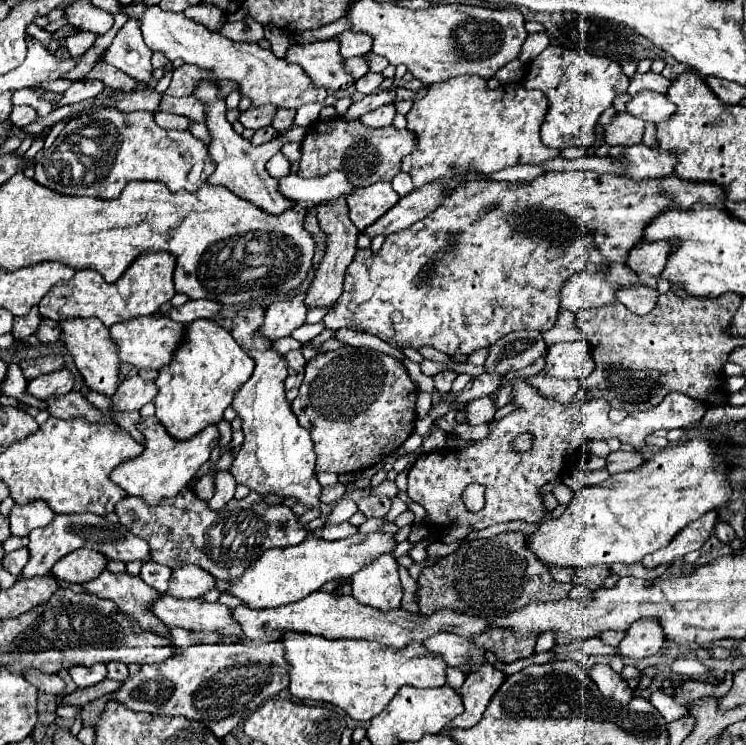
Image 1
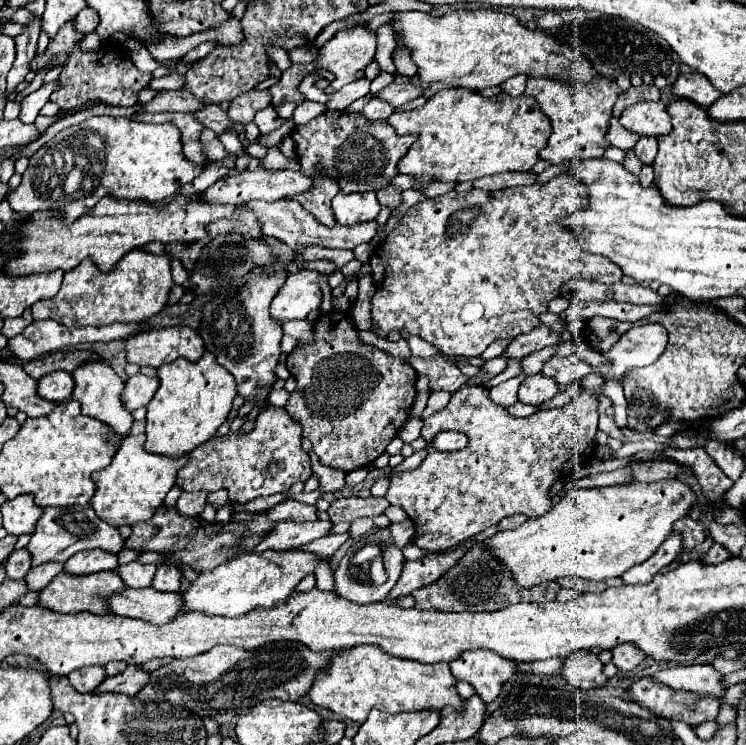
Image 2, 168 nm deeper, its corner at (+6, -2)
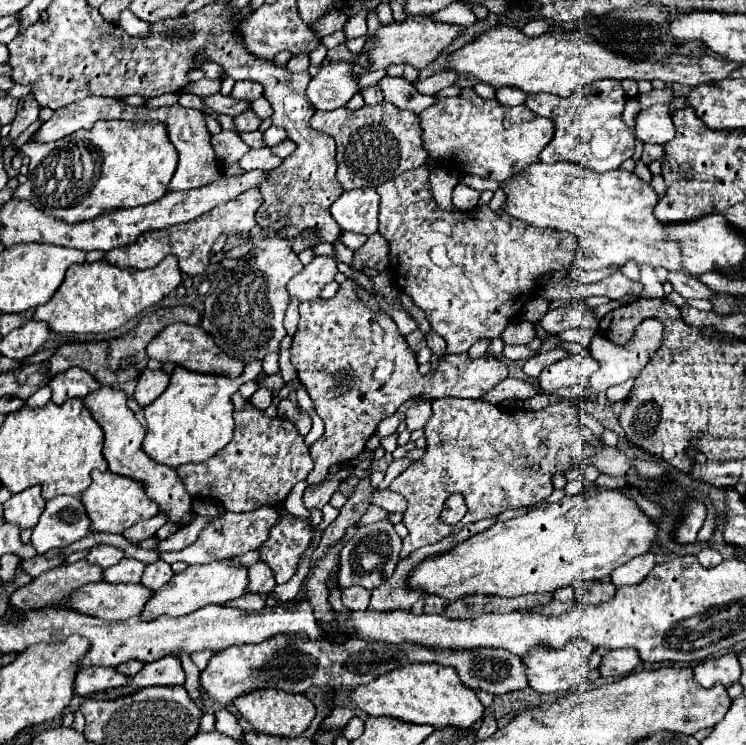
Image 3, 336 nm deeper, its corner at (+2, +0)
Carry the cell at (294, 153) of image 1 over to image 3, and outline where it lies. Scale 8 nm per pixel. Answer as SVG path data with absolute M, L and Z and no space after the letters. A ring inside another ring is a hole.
M220 131L218 135L212 135L212 147L218 161L224 165L236 163L250 149L234 131Z

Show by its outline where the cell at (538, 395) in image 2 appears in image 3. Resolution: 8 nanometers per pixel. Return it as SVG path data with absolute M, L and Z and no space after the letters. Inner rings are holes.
M506 377L504 381L500 381L500 385L490 389L480 401L488 401L488 403L500 405L504 399L528 399L532 395L536 395L536 389L530 383Z

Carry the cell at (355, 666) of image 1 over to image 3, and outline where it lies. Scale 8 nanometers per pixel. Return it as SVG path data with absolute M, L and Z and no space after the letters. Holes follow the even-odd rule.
M434 663L406 665L386 675L380 675L374 683L356 687L352 691L352 701L372 717L386 715L408 723L426 723L434 729L472 729L476 721L484 717L484 705L478 701L476 693L458 679L456 671L452 667L442 667Z

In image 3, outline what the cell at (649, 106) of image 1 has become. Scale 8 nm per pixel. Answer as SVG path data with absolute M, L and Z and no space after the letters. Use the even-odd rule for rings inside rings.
M652 105L644 109L636 119L636 137L642 143L666 145L674 137L672 117L668 115L668 105Z

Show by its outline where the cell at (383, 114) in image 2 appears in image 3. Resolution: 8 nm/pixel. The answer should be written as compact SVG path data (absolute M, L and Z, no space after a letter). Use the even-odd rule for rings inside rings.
M378 85L364 87L360 93L362 93L362 97L364 97L366 105L378 105L378 103L382 103L382 101L384 101L384 97L382 97L382 93L380 93L380 87L378 87Z

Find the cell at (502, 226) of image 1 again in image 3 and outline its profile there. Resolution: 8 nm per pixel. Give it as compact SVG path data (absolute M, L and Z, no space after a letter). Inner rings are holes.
M420 165L404 171L392 181L378 187L382 197L379 205L378 233L390 245L388 273L396 287L412 297L412 301L426 311L426 317L436 333L446 341L446 353L466 353L476 339L494 339L506 325L522 315L522 307L538 295L538 277L548 271L570 271L576 257L576 239L554 229L538 229L516 221L506 213L492 213L488 205L478 205L472 211L442 211L428 187L428 167Z

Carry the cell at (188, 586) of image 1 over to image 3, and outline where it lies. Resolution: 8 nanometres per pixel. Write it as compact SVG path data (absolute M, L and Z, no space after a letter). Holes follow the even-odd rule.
M156 561L152 565L146 565L144 569L144 577L140 583L144 583L144 587L148 587L150 591L158 591L160 587L164 587L172 577L172 569L168 563L164 561Z

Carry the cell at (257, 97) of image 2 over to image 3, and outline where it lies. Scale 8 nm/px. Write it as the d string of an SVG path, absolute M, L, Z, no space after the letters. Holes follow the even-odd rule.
M236 81L232 93L234 99L244 99L244 101L254 101L258 97L262 97L262 85L254 83L254 81Z

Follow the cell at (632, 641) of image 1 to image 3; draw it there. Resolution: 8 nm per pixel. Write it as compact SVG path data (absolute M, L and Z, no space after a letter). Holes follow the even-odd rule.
M612 649L608 651L600 661L600 677L622 677L624 673L634 671L642 661L636 653L636 649Z

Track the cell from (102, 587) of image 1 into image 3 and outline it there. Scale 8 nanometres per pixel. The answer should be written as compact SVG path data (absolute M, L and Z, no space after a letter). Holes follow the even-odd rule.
M86 559L76 561L72 565L60 565L32 579L28 585L16 589L10 595L8 605L16 611L60 605L60 601L64 601L74 589L100 579L102 569L98 565L88 563Z

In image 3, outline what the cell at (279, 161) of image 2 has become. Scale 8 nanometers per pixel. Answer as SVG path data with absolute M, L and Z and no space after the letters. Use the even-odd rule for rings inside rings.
M262 147L262 149L250 149L238 163L244 171L254 171L254 169L266 171L266 169L278 167L282 163L282 159L272 155L272 151L268 147Z

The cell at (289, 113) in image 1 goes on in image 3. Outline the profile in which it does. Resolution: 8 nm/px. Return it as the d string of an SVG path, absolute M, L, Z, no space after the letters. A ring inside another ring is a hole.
M264 97L256 99L256 105L252 105L252 111L254 111L260 119L266 119L266 117L272 115L272 107L270 107L270 103L268 103Z

